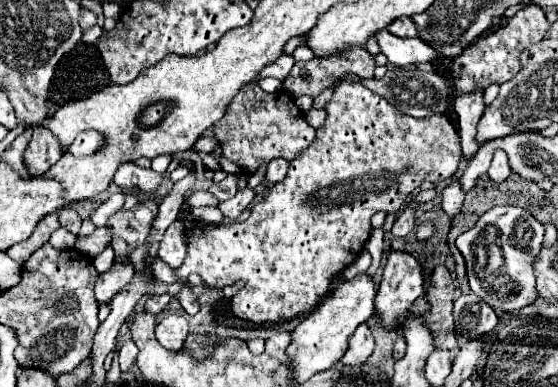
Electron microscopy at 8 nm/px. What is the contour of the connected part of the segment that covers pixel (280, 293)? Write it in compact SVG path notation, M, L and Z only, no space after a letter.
M344 80L336 86L324 110L328 116L316 130L314 142L292 160L286 180L272 186L272 192L252 208L250 218L230 226L206 226L198 222L186 232L188 254L184 264L176 270L176 276L180 282L186 282L190 272L198 272L206 290L242 284L238 296L232 298L232 312L240 320L252 324L280 324L298 314L312 312L328 294L330 280L350 266L364 250L372 230L370 218L376 212L398 212L424 180L442 182L452 178L458 170L460 140L456 128L444 114L428 118L406 116L382 96L352 80Z

